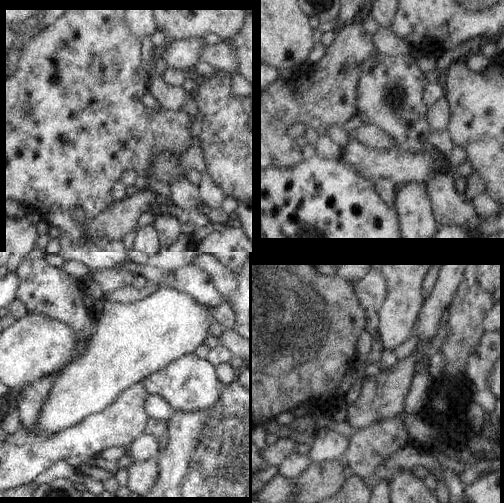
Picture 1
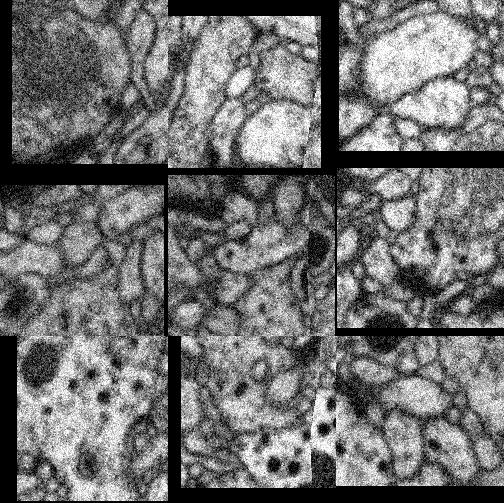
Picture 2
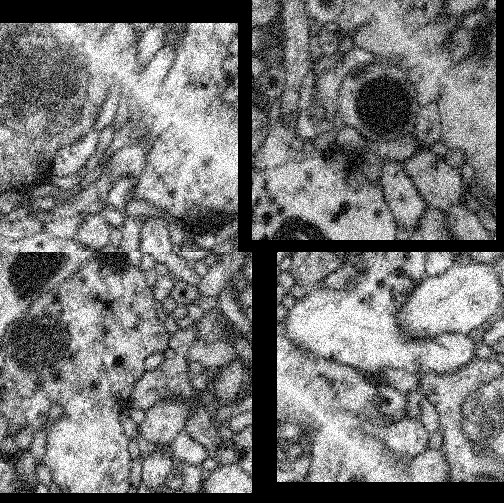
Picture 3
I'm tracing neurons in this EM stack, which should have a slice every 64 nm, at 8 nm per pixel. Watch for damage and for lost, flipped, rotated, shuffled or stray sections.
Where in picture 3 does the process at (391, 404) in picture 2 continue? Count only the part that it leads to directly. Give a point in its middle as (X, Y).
(439, 186)

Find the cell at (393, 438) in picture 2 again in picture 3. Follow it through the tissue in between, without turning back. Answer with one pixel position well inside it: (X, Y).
(401, 196)

